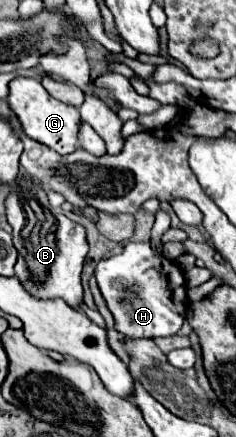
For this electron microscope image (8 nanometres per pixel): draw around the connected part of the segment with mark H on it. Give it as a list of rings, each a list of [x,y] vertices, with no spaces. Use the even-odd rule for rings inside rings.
[[[127,243],[121,255],[97,263],[95,277],[115,317],[117,331],[127,337],[169,337],[185,321],[185,277],[173,261],[155,255],[149,243]]]

